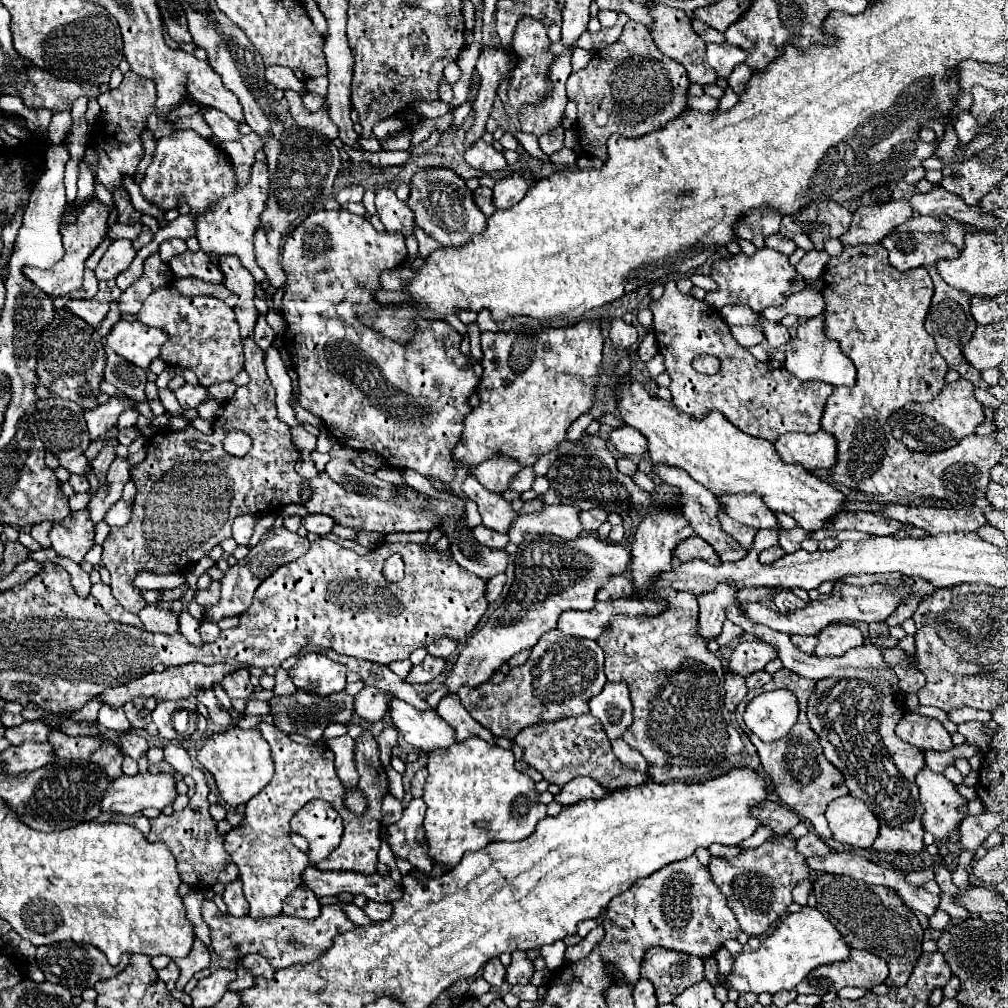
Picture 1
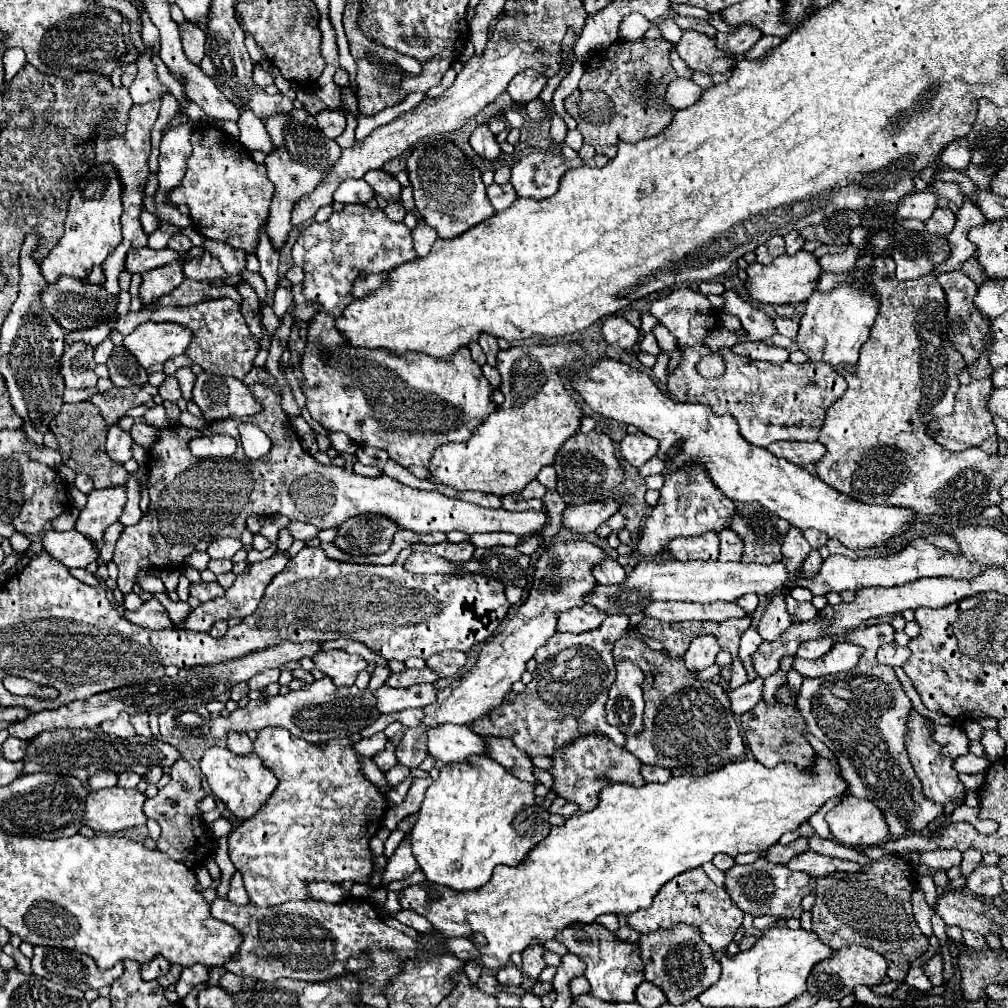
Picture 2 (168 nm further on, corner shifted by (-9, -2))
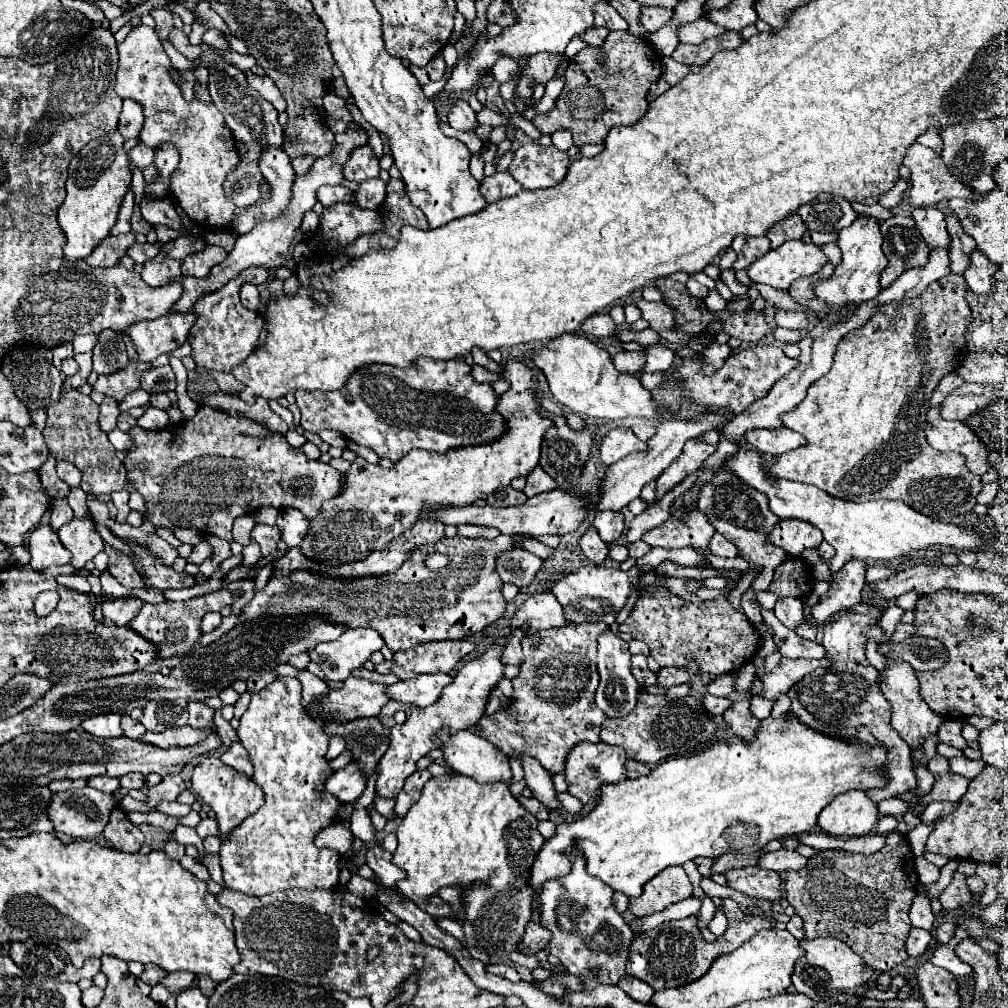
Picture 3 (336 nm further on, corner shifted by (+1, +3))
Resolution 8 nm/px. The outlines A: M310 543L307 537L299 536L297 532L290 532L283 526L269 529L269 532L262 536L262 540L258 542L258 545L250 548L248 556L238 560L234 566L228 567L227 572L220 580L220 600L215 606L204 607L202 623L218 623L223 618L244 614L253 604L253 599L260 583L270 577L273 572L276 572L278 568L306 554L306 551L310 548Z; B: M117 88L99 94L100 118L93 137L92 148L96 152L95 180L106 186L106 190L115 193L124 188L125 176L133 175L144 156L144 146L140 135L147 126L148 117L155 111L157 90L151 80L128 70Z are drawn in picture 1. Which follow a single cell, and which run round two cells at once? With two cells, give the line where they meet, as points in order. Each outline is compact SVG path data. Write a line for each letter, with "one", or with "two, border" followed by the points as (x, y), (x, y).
A: one
B: one

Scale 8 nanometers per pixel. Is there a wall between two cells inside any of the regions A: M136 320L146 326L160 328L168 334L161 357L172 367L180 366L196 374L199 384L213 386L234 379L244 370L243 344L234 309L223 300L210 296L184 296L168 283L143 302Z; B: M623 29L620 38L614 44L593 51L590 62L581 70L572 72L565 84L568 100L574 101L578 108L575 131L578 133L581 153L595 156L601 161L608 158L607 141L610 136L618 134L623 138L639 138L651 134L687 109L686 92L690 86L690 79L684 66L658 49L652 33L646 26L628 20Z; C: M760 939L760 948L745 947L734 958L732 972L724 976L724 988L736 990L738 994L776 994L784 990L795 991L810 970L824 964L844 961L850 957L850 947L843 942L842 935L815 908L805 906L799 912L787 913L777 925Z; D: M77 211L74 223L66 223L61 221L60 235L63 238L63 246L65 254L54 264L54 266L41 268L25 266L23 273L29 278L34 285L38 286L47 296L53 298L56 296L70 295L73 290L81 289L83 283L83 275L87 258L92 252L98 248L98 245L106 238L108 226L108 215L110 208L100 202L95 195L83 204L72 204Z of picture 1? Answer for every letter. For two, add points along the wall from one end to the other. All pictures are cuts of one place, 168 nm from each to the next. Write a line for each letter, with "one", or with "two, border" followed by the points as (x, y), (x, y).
A: one
B: one
C: one
D: one

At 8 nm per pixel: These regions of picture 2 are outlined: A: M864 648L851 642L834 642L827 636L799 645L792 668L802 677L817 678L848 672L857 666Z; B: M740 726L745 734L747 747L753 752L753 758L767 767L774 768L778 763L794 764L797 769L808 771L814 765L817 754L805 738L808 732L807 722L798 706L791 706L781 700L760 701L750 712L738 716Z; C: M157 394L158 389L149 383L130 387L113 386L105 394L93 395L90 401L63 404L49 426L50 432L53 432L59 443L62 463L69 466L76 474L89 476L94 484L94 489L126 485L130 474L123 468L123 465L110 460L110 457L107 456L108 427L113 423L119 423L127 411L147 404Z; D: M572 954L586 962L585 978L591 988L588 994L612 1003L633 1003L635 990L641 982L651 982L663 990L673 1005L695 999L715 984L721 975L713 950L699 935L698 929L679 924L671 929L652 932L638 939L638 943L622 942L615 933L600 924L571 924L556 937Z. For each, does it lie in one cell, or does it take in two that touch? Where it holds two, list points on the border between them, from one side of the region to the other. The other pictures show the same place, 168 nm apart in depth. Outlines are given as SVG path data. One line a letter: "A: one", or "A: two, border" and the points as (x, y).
A: two, border (834, 642), (825, 654), (816, 659), (796, 657)
B: one
C: two, border (90, 401), (100, 414), (108, 426)
D: two, border (638, 943), (639, 957), (643, 966), (642, 974), (645, 980)

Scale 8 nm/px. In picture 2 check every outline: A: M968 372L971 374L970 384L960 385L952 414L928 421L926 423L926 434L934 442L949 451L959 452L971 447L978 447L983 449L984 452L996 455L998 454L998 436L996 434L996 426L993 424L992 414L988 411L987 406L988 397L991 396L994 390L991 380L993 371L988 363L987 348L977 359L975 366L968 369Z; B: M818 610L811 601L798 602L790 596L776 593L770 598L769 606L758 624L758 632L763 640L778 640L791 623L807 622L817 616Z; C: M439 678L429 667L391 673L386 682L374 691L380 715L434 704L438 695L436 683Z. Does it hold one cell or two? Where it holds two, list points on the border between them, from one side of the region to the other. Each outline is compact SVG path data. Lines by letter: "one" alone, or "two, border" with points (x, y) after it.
A: one
B: two, border (785, 594), (786, 611), (793, 622)
C: two, border (435, 683), (417, 683), (406, 688), (392, 687), (387, 683), (384, 684)

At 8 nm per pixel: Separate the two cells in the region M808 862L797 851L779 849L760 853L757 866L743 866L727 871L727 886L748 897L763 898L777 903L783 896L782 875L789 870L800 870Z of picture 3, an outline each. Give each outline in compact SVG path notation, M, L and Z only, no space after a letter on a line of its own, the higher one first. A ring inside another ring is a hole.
M779 849L770 853L760 853L757 866L783 875L789 870L803 869L807 862L808 858L799 855L797 851Z
M759 866L733 868L724 875L727 886L748 897L763 898L777 903L783 896L782 875Z

